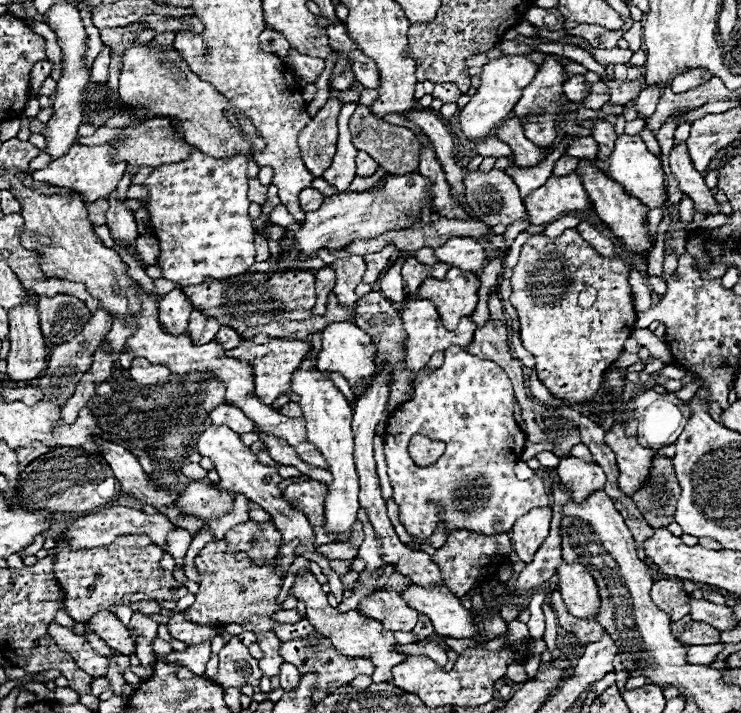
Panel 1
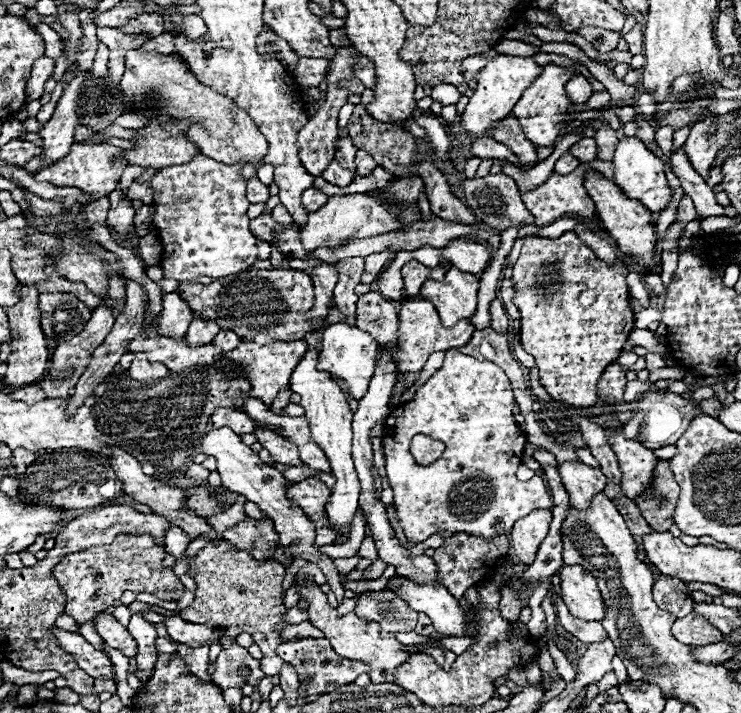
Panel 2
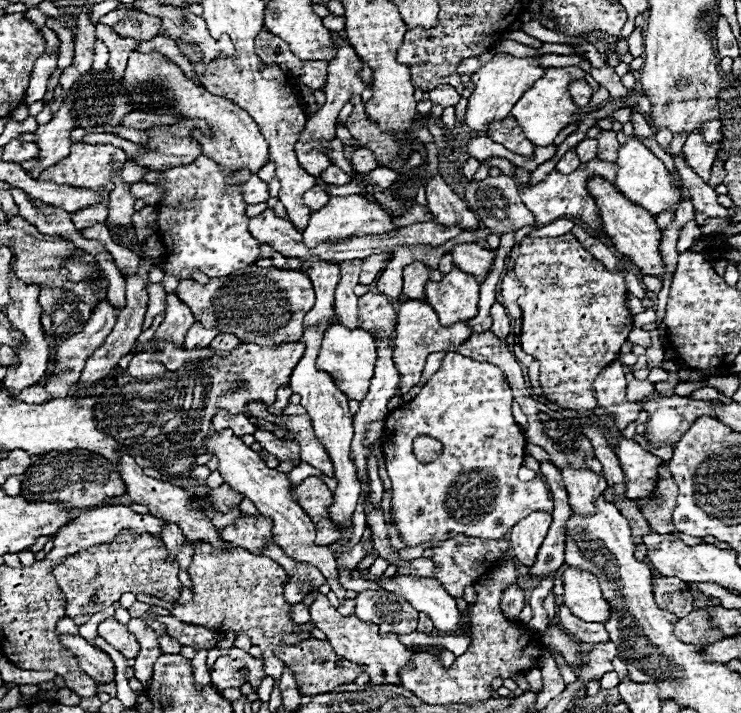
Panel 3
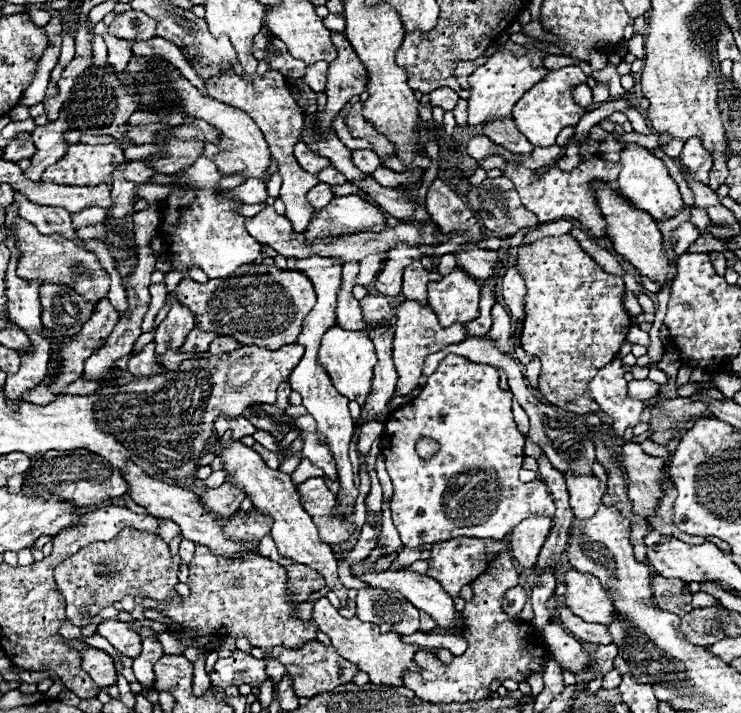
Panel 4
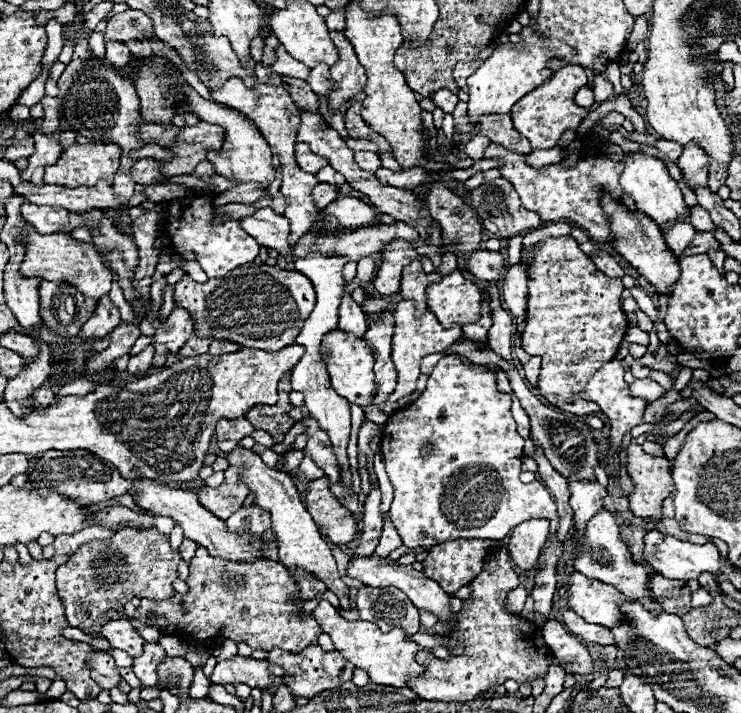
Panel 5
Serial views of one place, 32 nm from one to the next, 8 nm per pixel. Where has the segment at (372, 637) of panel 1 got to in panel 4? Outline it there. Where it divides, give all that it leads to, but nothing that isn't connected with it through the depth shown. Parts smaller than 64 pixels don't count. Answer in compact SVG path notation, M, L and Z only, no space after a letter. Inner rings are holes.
M318 598L312 608L312 620L318 624L318 628L330 636L332 646L342 654L342 658L354 662L360 666L360 670L368 672L372 684L386 684L386 686L402 686L402 674L406 670L418 670L414 662L414 654L418 652L418 646L404 644L400 640L400 634L388 632L382 634L376 624L360 622L358 618L344 618L338 614L338 610L328 602L328 598Z

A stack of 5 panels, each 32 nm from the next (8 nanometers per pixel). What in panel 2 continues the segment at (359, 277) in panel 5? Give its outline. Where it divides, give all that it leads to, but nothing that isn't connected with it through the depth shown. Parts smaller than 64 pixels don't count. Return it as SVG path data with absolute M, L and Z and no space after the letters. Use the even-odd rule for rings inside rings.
M382 250L382 252L378 252L378 254L370 254L370 256L366 256L366 258L364 258L364 260L366 260L366 266L364 266L362 282L364 282L364 284L372 284L372 282L376 282L378 274L388 266L390 258L392 258L392 252L390 252L390 250Z

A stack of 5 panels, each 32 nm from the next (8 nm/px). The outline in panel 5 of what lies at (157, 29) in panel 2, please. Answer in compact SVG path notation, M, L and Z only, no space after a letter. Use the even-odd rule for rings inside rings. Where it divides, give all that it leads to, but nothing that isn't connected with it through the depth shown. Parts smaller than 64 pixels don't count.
M126 10L116 14L106 28L106 38L110 40L120 40L120 42L128 42L128 40L146 40L154 34L152 28L152 20L142 14L140 10Z

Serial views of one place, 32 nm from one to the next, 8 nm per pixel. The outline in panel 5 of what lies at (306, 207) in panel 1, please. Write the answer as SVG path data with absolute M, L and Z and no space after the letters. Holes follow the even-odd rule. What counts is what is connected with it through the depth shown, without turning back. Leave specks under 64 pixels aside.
M320 182L320 184L312 190L312 200L314 200L314 204L318 204L320 208L326 208L334 198L336 198L336 186L332 186L332 184Z

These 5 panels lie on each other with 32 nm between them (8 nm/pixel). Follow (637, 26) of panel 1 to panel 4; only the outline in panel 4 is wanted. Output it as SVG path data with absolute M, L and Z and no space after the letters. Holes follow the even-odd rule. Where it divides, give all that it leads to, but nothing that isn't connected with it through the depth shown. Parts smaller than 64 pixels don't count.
M634 34L628 40L629 52L635 55L638 59L643 60L645 58L645 42L644 38L639 34Z

